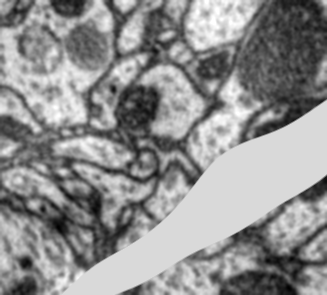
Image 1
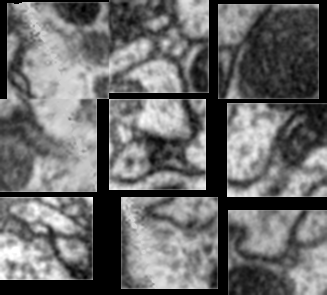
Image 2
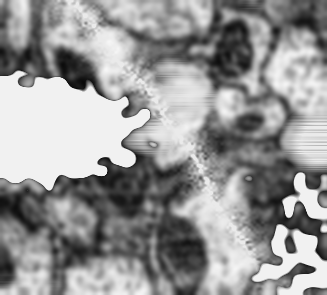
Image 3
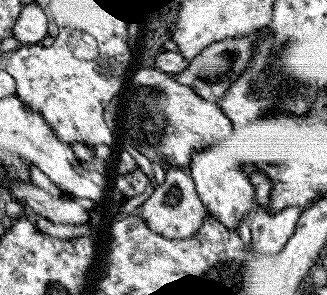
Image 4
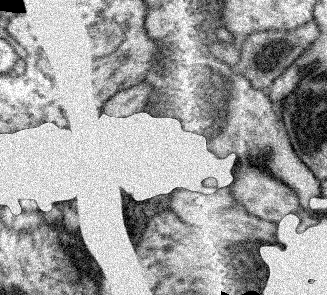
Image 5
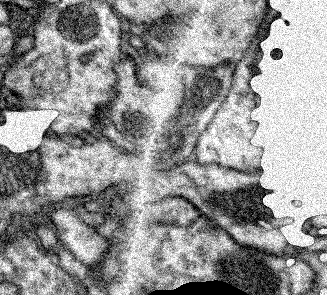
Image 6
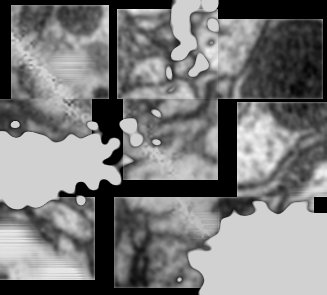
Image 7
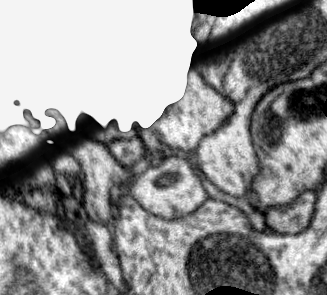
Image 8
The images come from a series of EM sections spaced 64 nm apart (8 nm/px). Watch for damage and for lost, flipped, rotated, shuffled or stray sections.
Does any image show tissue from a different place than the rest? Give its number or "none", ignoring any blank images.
3

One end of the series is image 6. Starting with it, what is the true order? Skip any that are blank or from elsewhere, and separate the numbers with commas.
6, 7, 2, 1, 8, 4, 5

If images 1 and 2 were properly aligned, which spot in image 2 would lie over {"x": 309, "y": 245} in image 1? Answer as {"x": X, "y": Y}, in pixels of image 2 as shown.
{"x": 297, "y": 227}

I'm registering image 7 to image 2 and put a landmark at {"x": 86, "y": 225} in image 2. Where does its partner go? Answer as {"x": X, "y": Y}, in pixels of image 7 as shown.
{"x": 89, "y": 217}

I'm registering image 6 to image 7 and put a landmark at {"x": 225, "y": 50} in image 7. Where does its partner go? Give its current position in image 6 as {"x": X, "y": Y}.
{"x": 226, "y": 30}

